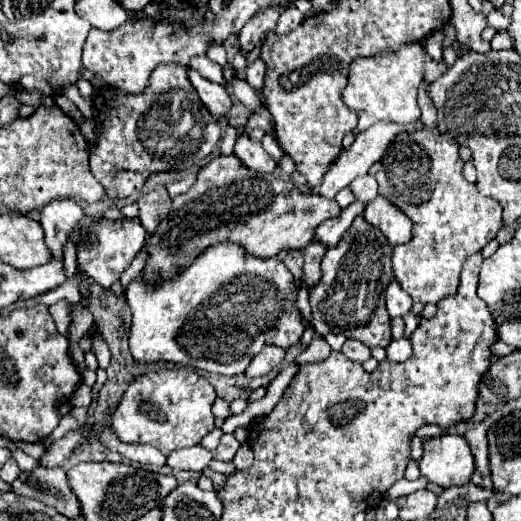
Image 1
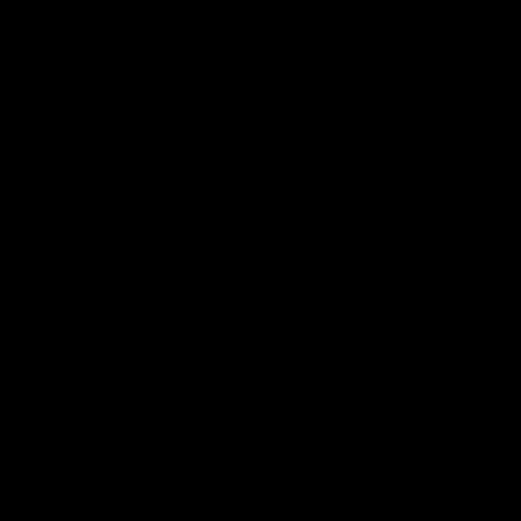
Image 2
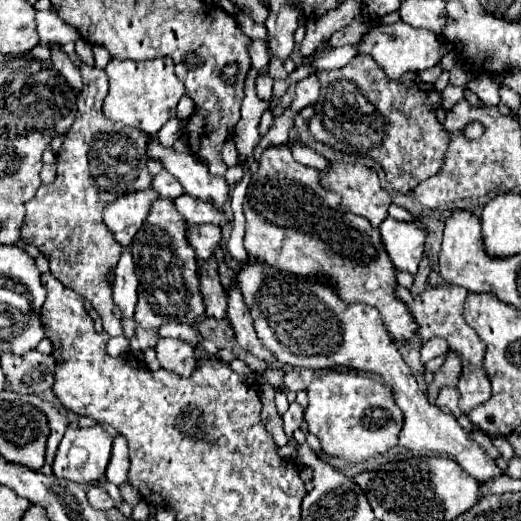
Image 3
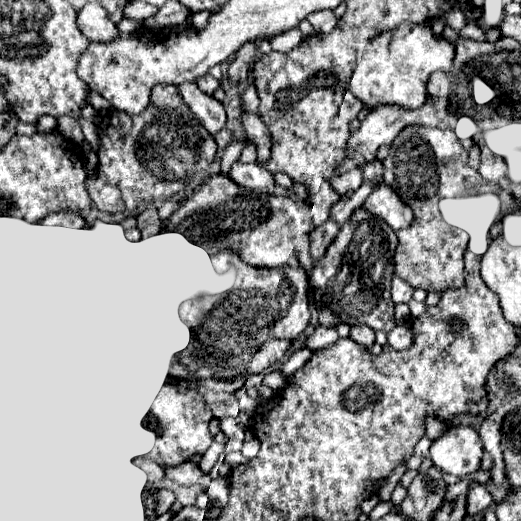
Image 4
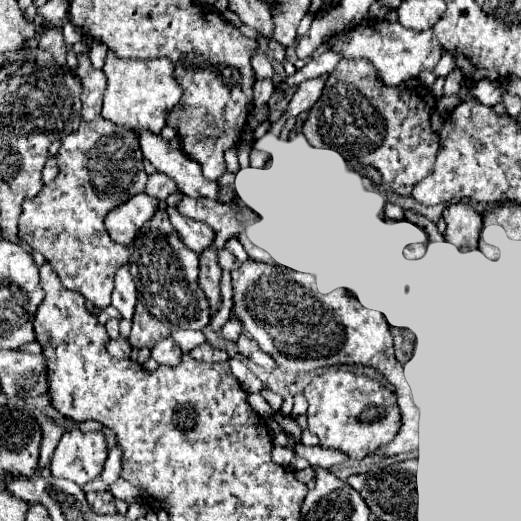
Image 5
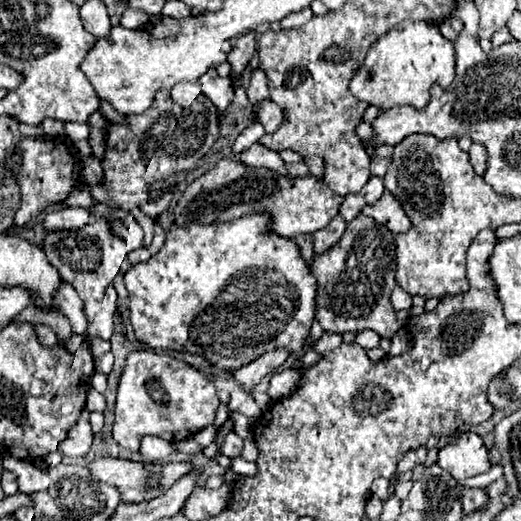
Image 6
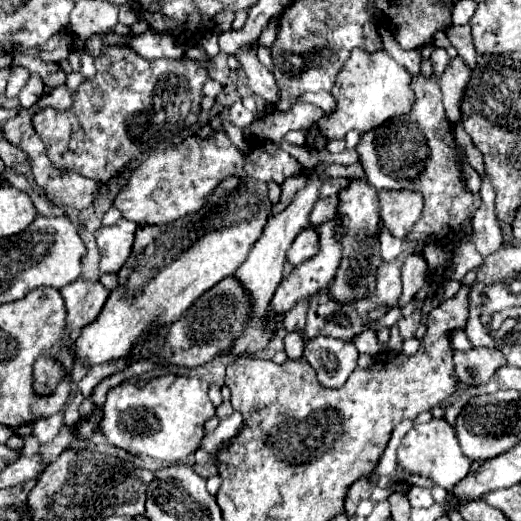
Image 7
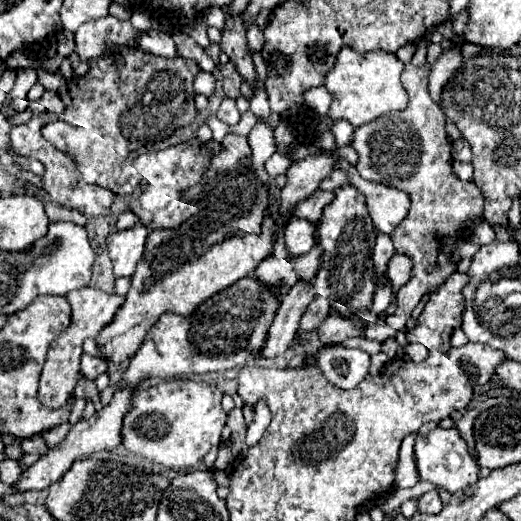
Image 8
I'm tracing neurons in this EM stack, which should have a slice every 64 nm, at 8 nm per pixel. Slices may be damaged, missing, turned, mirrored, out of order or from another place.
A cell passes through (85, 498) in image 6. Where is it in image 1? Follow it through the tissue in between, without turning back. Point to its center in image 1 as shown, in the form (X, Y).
(52, 485)

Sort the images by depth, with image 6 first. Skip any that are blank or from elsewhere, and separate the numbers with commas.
6, 4, 1, 5, 3, 8, 7

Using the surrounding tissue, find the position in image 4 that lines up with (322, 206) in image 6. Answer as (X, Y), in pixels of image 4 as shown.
(321, 203)

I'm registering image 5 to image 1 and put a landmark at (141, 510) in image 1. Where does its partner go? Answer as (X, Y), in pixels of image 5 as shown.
(379, 510)

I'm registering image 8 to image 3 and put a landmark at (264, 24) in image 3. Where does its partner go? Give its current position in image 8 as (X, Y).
(246, 18)

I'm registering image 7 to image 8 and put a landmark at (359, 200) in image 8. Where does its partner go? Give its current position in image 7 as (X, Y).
(369, 206)

